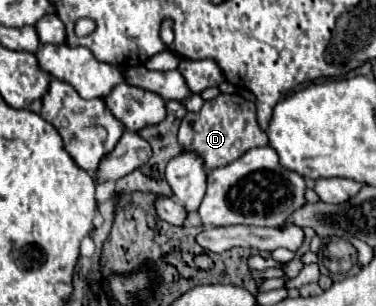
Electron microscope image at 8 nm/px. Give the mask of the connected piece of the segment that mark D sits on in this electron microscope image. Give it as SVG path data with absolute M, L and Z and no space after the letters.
M220 94L218 98L204 102L198 114L188 112L180 124L178 140L186 150L194 150L204 158L206 170L228 166L230 162L234 162L234 158L240 158L250 148L268 146L266 132L262 132L256 122L254 102L242 98L240 94Z

